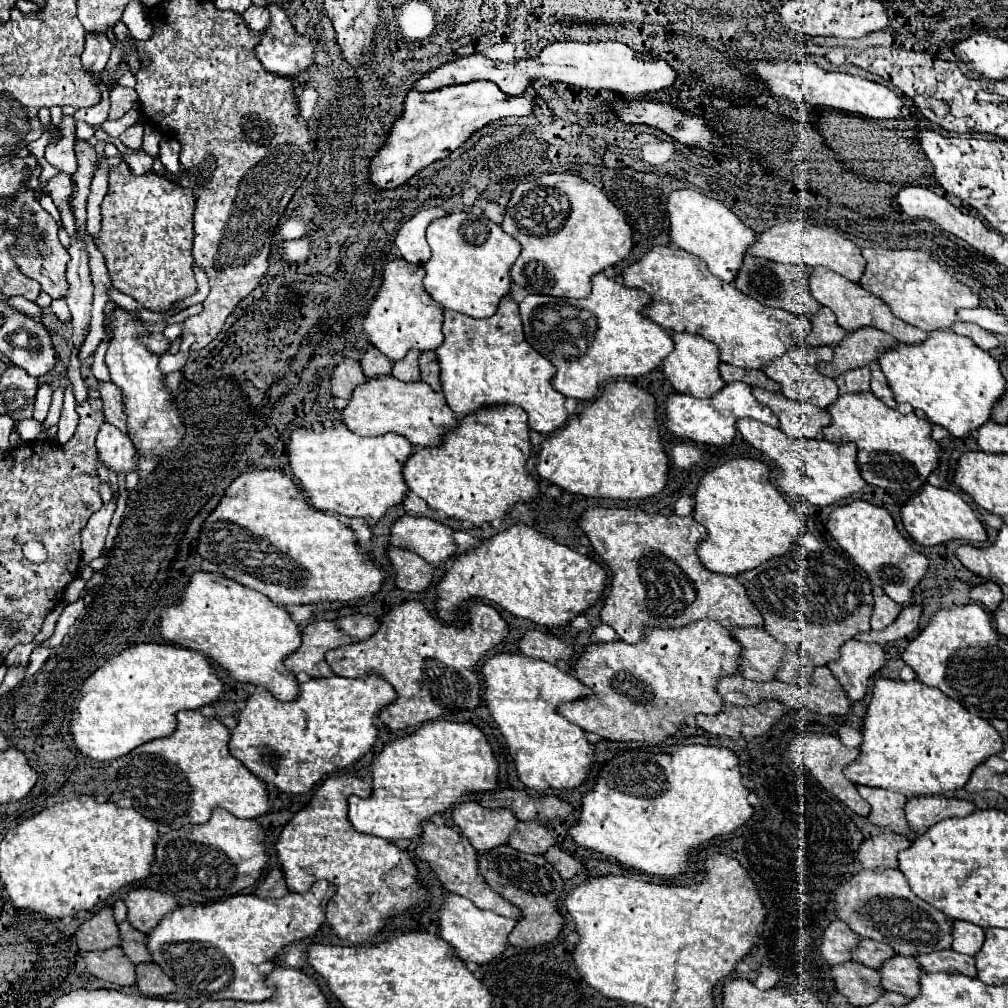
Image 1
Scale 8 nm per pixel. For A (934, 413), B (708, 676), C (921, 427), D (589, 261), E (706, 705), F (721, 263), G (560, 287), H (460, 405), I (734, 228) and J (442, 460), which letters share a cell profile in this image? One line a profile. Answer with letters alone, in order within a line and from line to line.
A
B E
C
D G
F I
H
J

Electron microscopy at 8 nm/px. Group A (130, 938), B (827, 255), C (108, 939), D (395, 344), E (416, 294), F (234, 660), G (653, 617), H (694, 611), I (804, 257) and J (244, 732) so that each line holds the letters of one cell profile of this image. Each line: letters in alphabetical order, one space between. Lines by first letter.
A
B I
C
D E
F
G H
J

